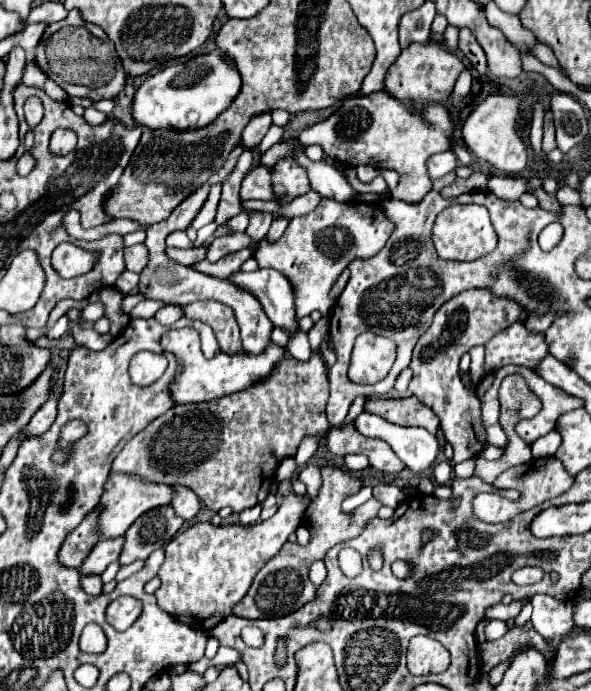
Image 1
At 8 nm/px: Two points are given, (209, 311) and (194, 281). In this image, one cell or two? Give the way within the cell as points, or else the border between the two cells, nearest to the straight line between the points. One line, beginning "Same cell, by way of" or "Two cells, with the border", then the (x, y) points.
Two cells, with the border (182, 308), (183, 306), (193, 304), (193, 302), (207, 300), (214, 300), (232, 308), (237, 324), (239, 324), (242, 345), (246, 351)

